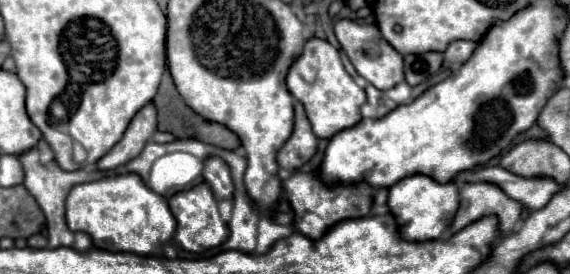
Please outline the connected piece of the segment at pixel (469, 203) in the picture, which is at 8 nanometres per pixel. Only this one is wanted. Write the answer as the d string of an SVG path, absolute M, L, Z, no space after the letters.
M466 182L460 186L460 208L450 226L450 232L458 232L470 222L496 214L500 218L500 230L512 232L522 214L522 204L506 196L496 184L490 182Z

